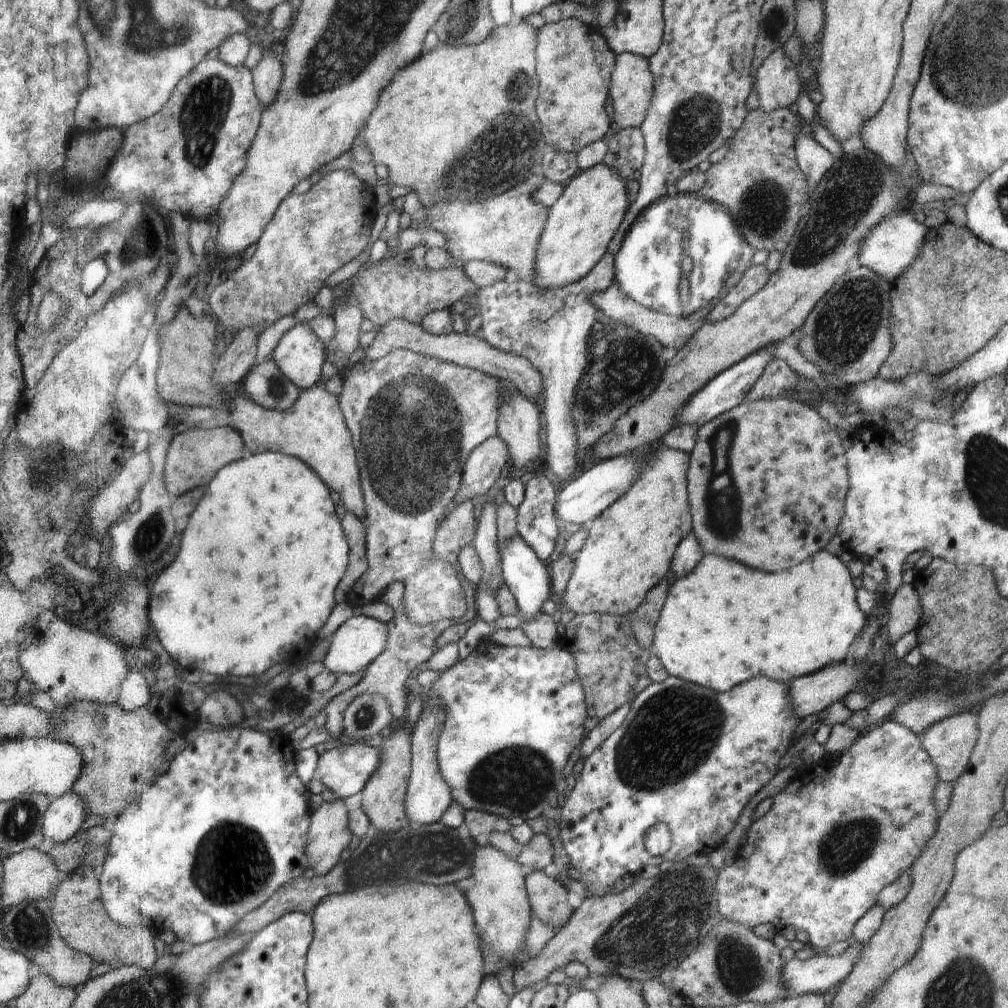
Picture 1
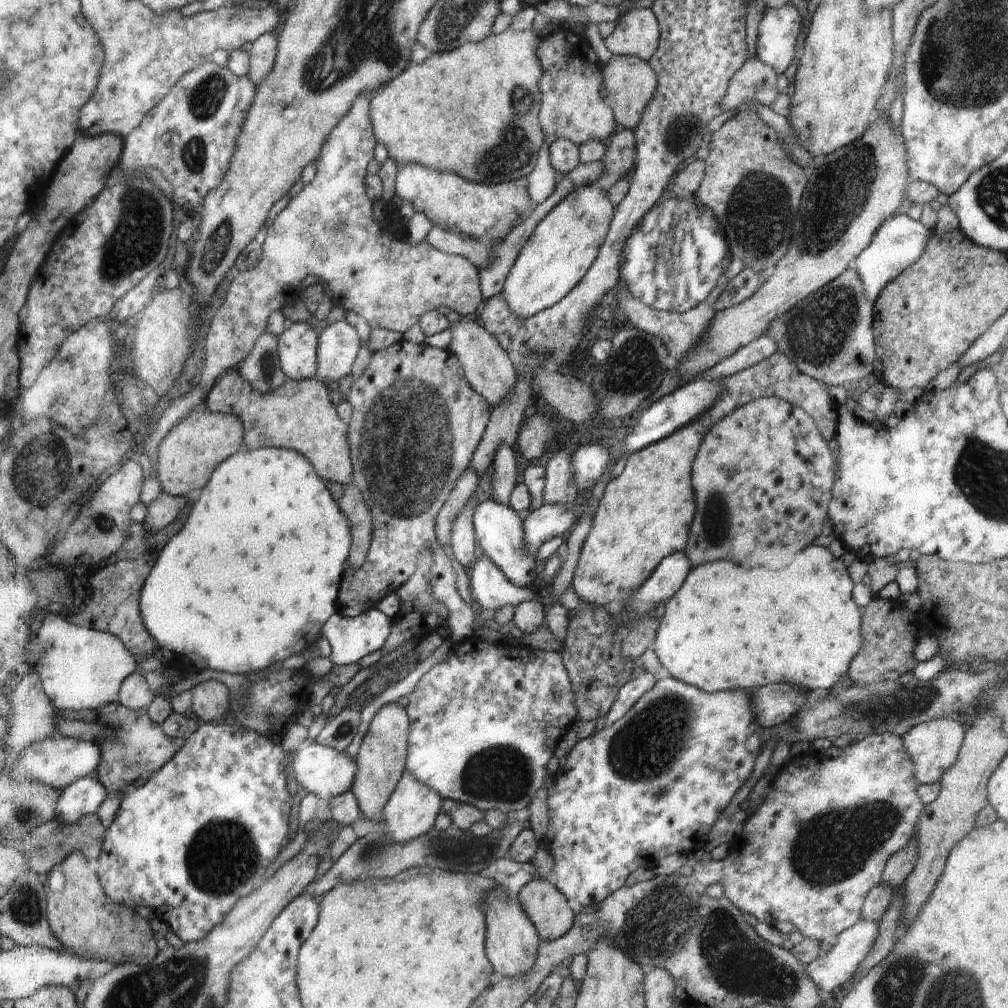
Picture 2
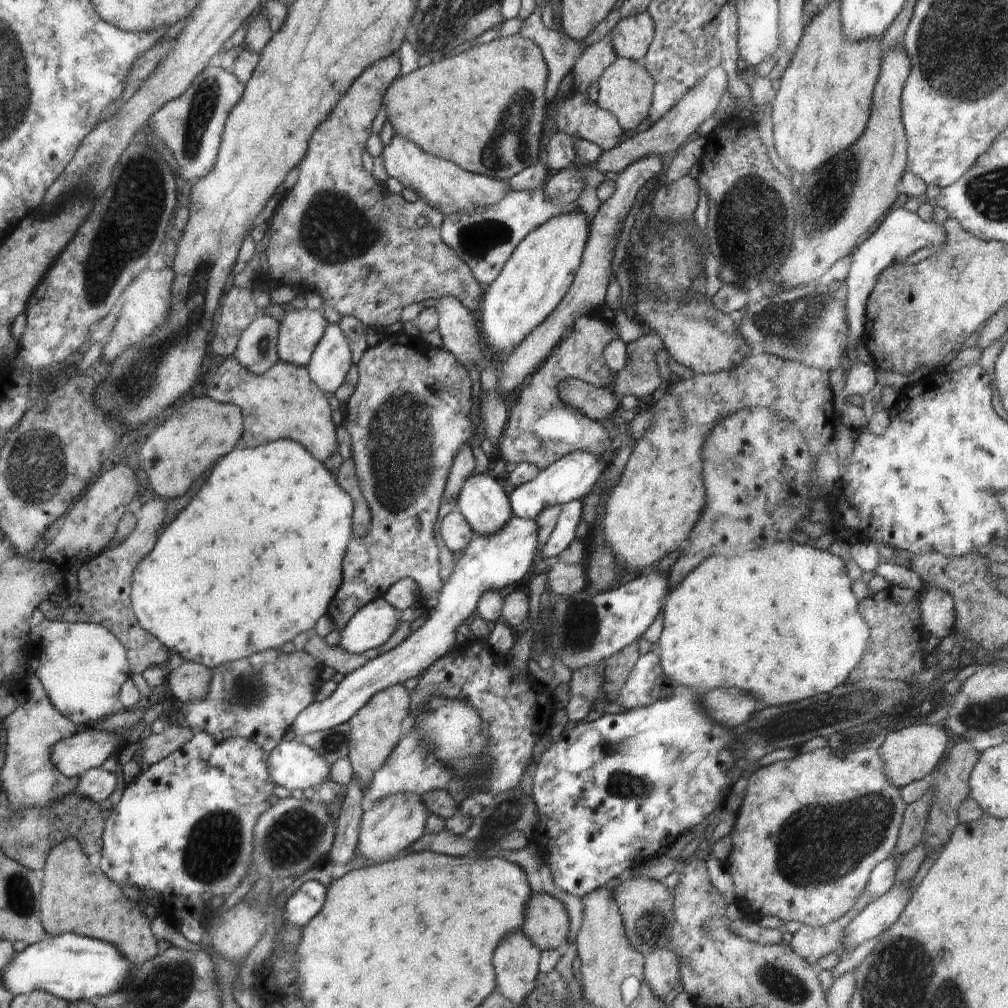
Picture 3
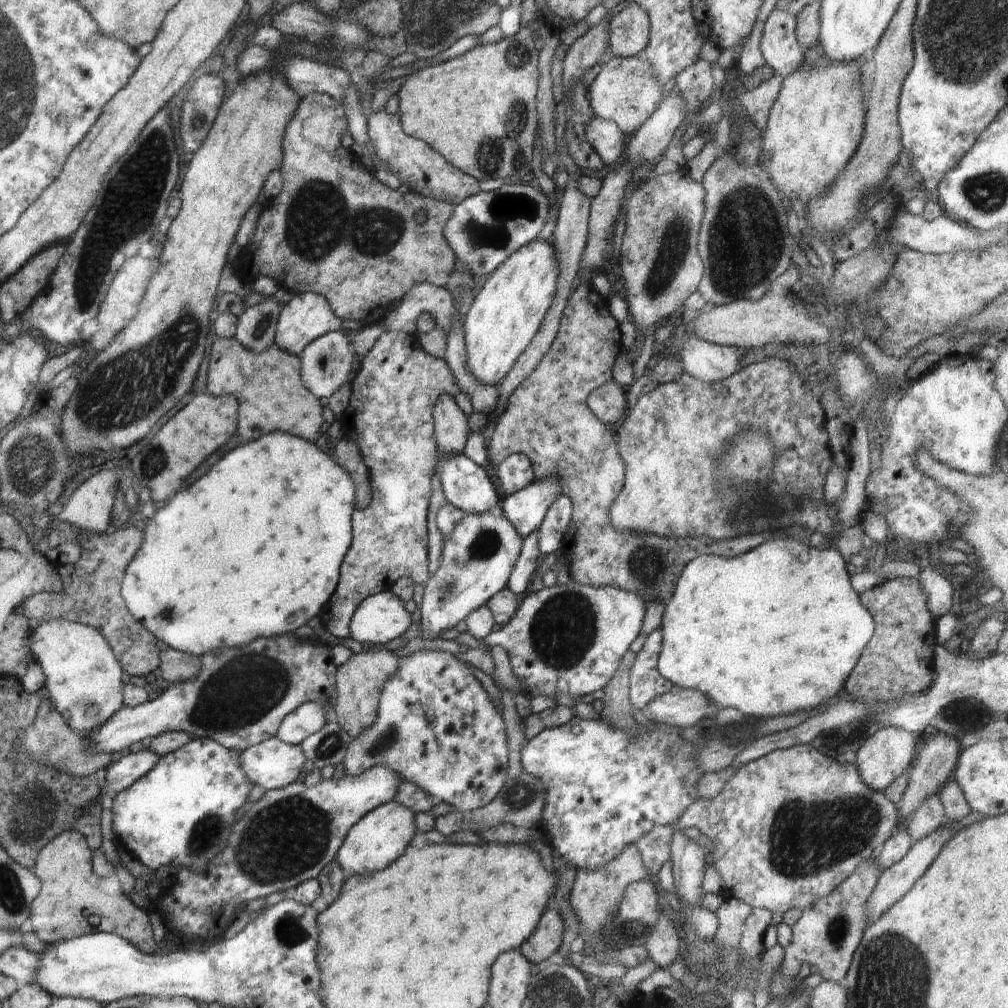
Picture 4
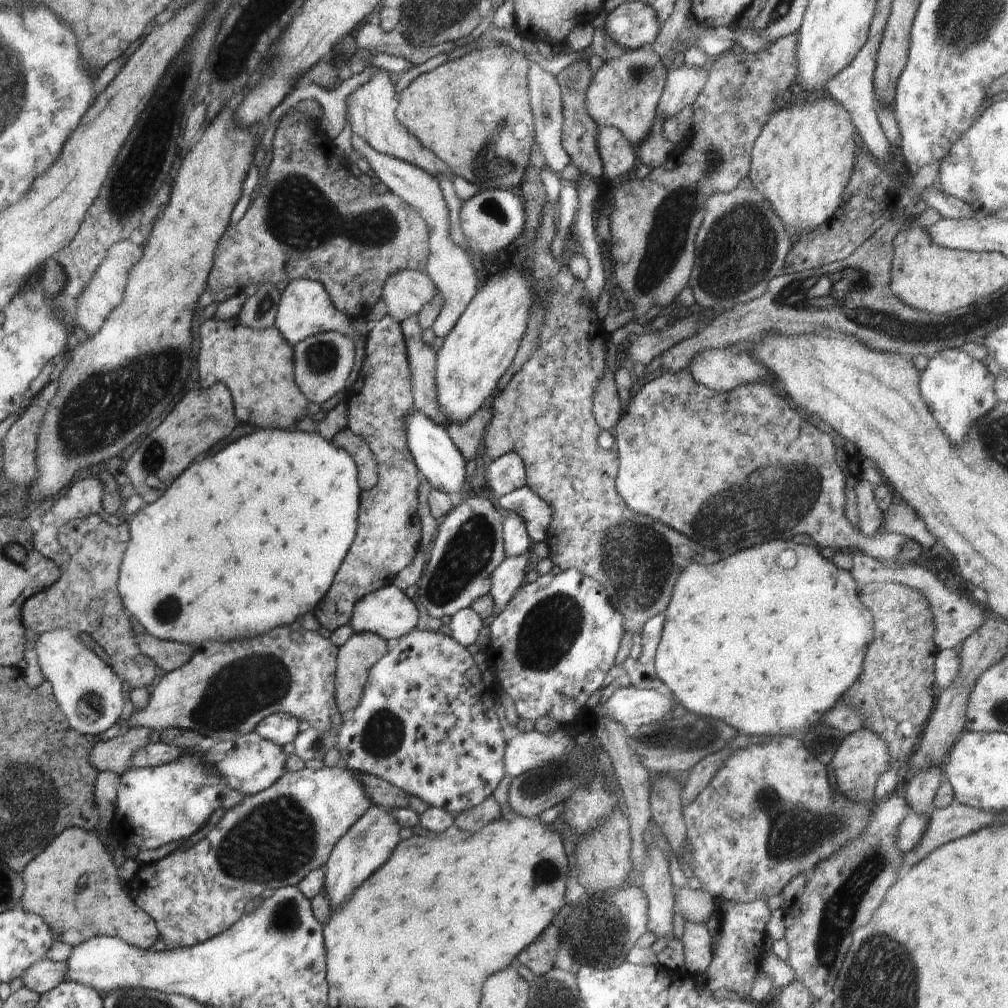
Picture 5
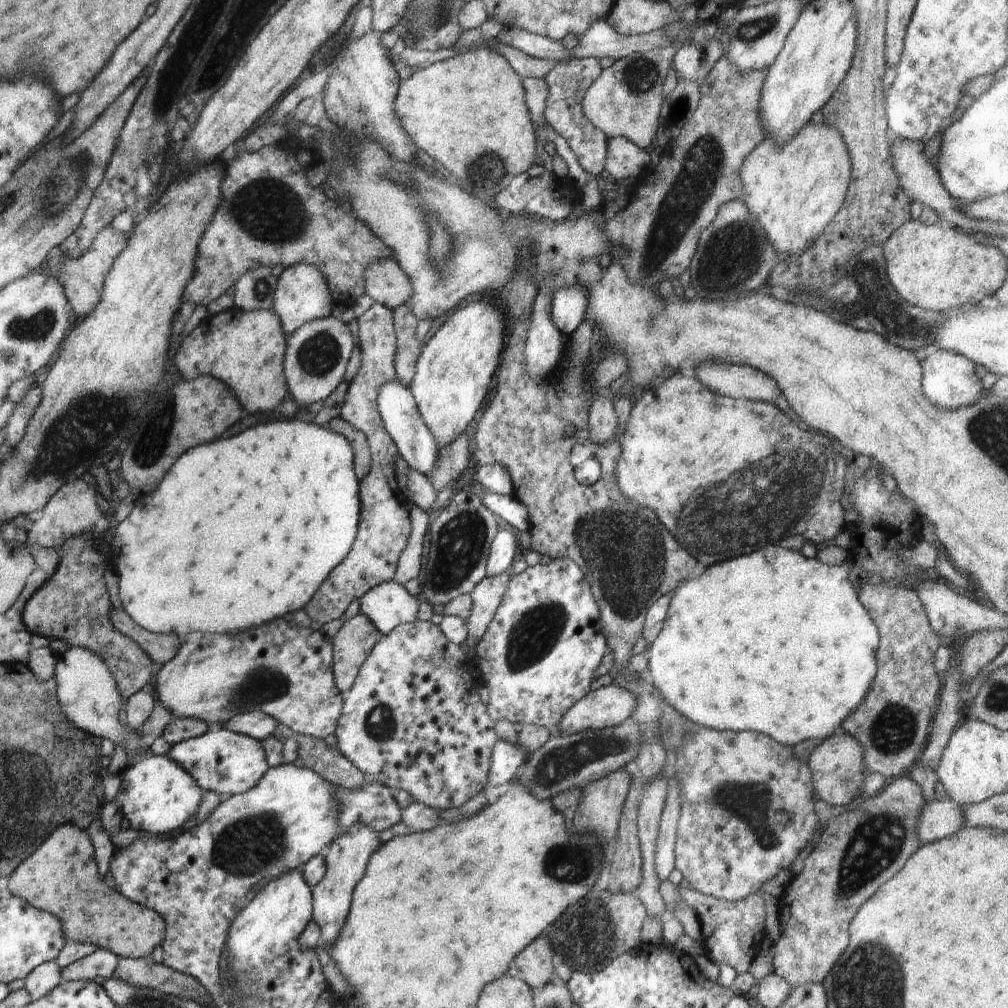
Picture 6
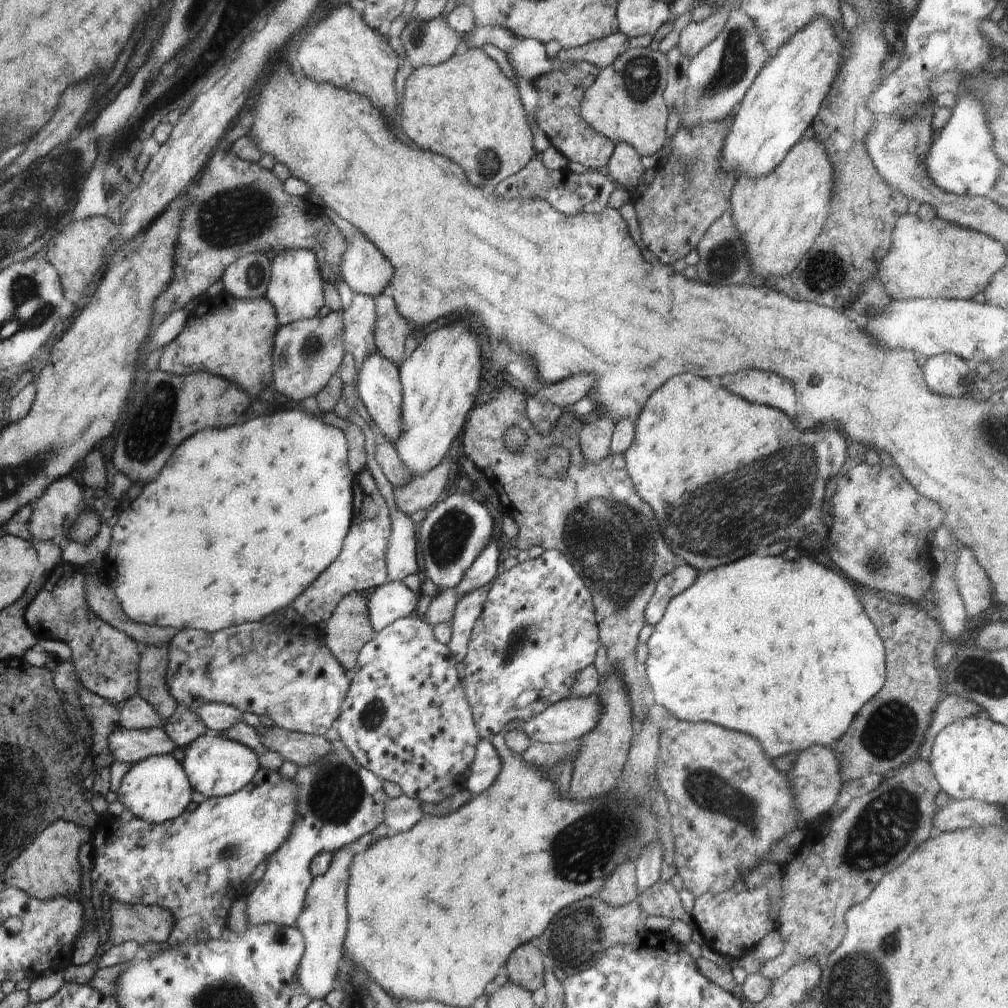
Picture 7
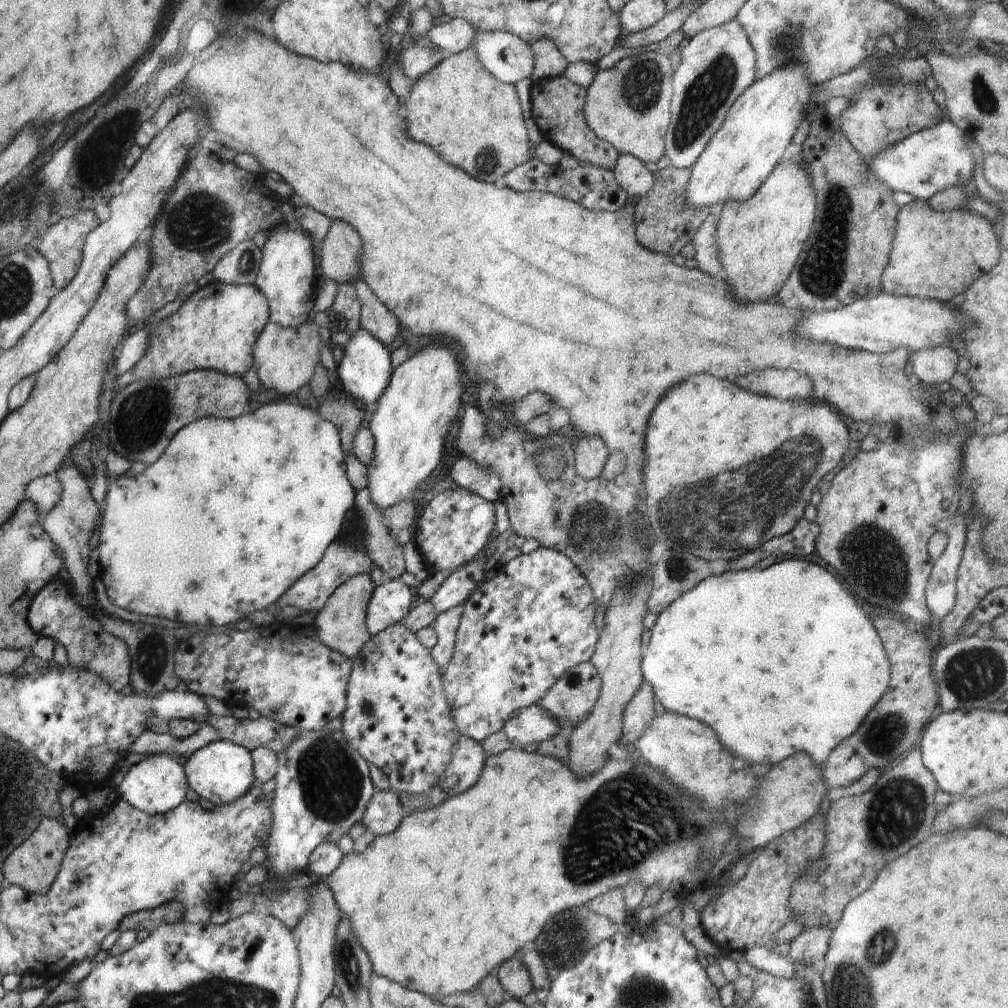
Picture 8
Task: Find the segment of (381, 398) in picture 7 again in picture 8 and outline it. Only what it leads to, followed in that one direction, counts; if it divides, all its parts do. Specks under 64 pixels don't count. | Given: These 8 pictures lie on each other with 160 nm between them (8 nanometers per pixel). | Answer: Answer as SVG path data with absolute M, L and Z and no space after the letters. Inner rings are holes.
M362 328L351 336L342 349L344 358L337 368L338 378L342 380L345 389L366 406L365 410L375 411L393 373L390 350Z

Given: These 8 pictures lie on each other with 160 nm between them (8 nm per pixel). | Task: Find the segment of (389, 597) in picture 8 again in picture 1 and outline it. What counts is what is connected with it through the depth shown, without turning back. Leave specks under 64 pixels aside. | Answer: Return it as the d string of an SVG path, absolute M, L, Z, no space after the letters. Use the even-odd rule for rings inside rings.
M354 615L330 637L330 647L323 663L330 672L337 675L362 672L383 650L387 641L387 625L364 615Z

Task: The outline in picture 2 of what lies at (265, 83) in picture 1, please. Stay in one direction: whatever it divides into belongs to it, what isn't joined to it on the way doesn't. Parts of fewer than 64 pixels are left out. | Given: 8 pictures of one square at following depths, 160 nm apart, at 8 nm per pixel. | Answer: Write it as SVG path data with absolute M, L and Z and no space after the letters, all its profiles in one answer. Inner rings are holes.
M264 33L253 42L249 51L249 71L247 77L257 87L270 74L277 55L277 38L272 33Z

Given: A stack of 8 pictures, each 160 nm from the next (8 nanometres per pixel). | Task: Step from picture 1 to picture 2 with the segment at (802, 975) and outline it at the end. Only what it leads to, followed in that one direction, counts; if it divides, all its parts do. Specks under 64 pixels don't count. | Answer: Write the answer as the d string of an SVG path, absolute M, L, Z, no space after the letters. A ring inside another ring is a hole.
M866 919L858 921L854 926L843 930L833 943L832 949L826 954L820 955L816 960L808 963L805 970L812 982L817 984L819 990L832 992L834 988L842 986L846 980L855 974L861 962L870 952L874 940L877 937L877 922L867 921Z

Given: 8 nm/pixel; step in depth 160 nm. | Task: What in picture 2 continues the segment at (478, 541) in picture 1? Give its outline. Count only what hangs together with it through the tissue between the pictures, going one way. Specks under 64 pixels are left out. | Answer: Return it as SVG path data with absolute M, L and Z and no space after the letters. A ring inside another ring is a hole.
M479 553L468 575L476 607L485 615L493 614L504 605L515 607L523 602L538 601L535 589L515 587L487 554Z

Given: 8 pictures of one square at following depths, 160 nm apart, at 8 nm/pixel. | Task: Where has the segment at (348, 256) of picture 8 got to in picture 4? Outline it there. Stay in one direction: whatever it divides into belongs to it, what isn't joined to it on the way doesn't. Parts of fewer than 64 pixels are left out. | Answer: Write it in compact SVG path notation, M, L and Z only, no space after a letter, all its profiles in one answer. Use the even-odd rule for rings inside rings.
M422 283L412 287L400 300L400 306L378 320L377 324L385 330L416 334L415 324L422 313L430 313L445 333L453 330L457 300L448 288Z

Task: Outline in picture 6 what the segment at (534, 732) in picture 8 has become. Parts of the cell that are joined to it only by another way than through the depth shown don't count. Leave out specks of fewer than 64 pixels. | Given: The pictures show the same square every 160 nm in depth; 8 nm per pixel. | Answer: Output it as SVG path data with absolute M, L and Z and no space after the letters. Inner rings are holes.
M616 685L590 691L569 708L557 727L559 734L574 734L584 730L611 729L630 719L637 707L637 696Z

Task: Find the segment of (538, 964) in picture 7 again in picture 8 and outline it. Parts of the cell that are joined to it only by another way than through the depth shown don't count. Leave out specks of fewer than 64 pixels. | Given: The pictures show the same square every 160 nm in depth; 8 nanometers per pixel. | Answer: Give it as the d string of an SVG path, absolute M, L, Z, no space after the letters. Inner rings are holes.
M512 957L499 966L500 984L515 999L522 999L534 990L526 965L517 957Z

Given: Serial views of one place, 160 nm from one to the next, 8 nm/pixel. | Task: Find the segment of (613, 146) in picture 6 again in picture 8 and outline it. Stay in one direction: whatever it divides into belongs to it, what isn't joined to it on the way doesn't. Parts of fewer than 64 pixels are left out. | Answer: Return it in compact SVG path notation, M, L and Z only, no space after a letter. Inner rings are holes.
M621 154L611 170L630 200L643 197L653 187L655 178L636 156Z

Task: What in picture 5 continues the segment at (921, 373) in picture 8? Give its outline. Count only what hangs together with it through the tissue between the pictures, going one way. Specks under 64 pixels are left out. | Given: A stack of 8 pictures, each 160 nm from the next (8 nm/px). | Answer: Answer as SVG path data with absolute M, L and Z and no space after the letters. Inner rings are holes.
M962 348L942 350L929 361L926 370L920 374L923 402L926 402L931 416L944 430L948 440L956 446L962 446L970 428L999 404L994 394L995 376L987 370L983 361L971 358Z

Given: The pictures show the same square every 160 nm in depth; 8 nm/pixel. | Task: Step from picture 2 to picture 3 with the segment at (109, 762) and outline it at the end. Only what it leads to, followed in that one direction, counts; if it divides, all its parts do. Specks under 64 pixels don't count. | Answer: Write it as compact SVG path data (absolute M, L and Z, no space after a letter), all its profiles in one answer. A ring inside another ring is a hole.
M170 725L158 734L150 732L142 738L137 758L149 766L156 764L178 749L182 749L194 734L190 727L177 725Z

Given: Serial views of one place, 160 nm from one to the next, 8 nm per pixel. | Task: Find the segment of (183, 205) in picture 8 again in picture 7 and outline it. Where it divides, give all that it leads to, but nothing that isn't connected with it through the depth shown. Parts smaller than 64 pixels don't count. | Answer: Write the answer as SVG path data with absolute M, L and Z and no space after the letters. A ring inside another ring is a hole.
M227 148L212 155L201 175L200 186L202 192L181 209L174 278L155 302L153 329L158 328L171 312L184 309L195 297L206 294L208 287L224 276L228 266L248 253L272 251L276 254L284 249L314 251L324 280L331 284L335 279L342 282L341 262L349 242L334 220L324 218L306 198L288 196L282 190L282 180L272 169L246 162Z

